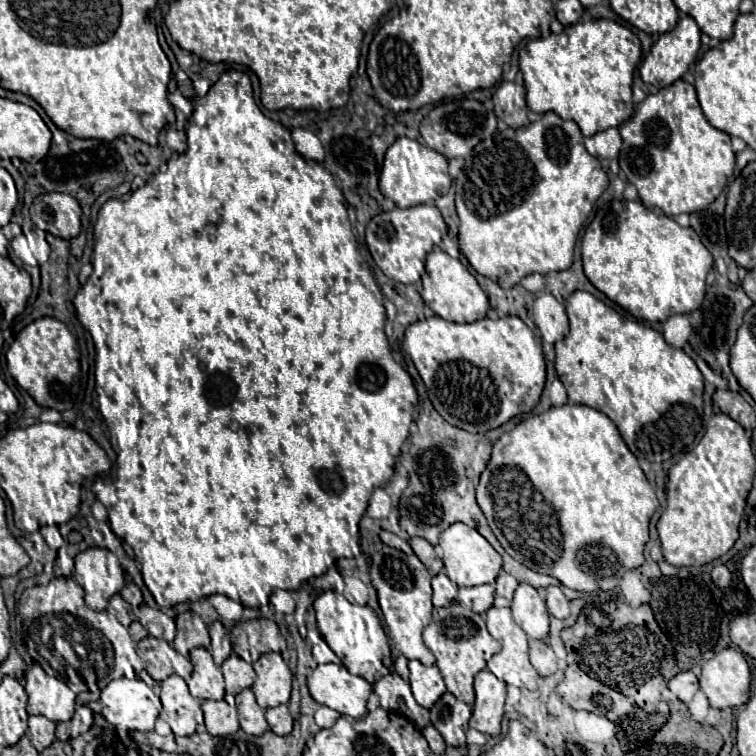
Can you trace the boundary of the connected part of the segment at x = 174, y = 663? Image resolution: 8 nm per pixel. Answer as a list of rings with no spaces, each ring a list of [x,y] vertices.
[[[150,635],[144,637],[142,641],[138,641],[138,655],[144,661],[144,669],[148,671],[148,675],[156,681],[164,681],[174,673],[182,679],[188,679],[192,673],[190,659],[174,651],[164,639],[156,639]]]

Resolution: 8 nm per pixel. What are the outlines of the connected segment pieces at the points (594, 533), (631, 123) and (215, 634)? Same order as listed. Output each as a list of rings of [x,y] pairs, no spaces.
[[[576,403],[550,407],[548,411],[544,411],[540,415],[530,415],[530,417],[522,419],[512,431],[504,433],[494,443],[490,461],[480,475],[480,485],[476,487],[476,499],[478,499],[478,505],[484,513],[484,517],[488,519],[490,529],[494,531],[496,539],[500,541],[500,545],[504,547],[504,551],[508,555],[512,555],[516,561],[520,561],[522,565],[526,565],[532,571],[538,571],[538,573],[544,573],[544,575],[558,579],[562,585],[566,585],[574,591],[600,591],[600,589],[610,591],[620,583],[622,575],[628,569],[640,567],[644,563],[644,545],[648,541],[648,523],[650,523],[650,517],[654,515],[654,511],[658,509],[656,493],[650,487],[646,475],[642,473],[636,457],[622,441],[616,425],[602,411],[596,411],[588,405],[576,405]]]
[[[676,81],[654,95],[648,95],[638,103],[636,113],[620,125],[622,149],[620,149],[620,169],[626,179],[636,185],[640,201],[648,207],[660,207],[666,215],[676,217],[680,213],[694,213],[706,209],[726,187],[728,177],[736,167],[734,151],[730,145],[730,135],[712,127],[696,99],[694,85],[686,81]]]
[[[214,621],[210,627],[210,653],[216,661],[216,665],[222,665],[222,661],[232,653],[232,643],[230,643],[230,637],[228,637],[228,631],[224,629],[224,625],[220,621]]]

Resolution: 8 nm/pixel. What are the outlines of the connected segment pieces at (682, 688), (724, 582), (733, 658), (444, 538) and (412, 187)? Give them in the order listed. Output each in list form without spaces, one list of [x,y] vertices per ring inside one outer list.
[[[682,671],[668,681],[668,689],[684,703],[690,703],[694,693],[698,691],[698,679],[692,671]]]
[[[718,563],[718,565],[714,565],[714,569],[712,569],[712,581],[720,587],[720,589],[724,589],[724,587],[728,587],[730,585],[730,571],[728,571],[728,567],[726,565],[722,565],[722,563]]]
[[[726,647],[702,665],[700,689],[706,693],[710,707],[740,707],[750,693],[750,667],[742,651]]]
[[[454,523],[440,535],[440,547],[444,551],[444,573],[458,587],[474,587],[484,583],[494,583],[502,569],[502,557],[492,549],[492,545],[472,527],[464,523]]]
[[[400,137],[388,147],[380,173],[380,191],[384,197],[392,199],[396,207],[406,209],[412,205],[436,201],[440,195],[446,195],[450,191],[450,185],[452,179],[448,175],[448,159],[444,155],[408,137]]]

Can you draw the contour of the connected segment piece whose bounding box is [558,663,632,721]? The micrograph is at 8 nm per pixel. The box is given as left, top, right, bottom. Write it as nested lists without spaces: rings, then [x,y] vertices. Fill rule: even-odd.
[[[576,663],[566,667],[564,681],[558,685],[558,693],[572,709],[592,711],[596,715],[608,717],[610,721],[618,721],[632,709],[628,697],[588,677]]]

